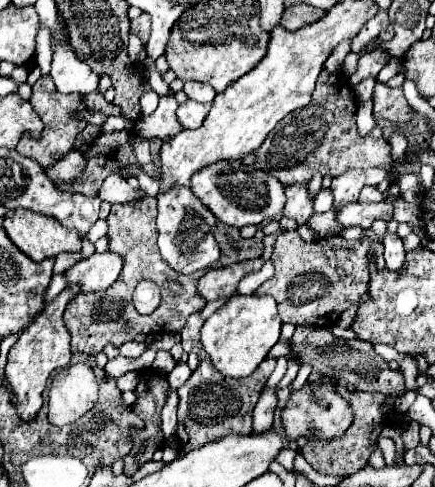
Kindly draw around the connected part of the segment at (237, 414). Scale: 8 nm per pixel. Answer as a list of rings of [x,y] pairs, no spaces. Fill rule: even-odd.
[[[193,313],[181,331],[183,349],[193,349],[201,361],[199,367],[191,373],[191,377],[185,381],[185,385],[177,391],[179,393],[179,431],[177,431],[177,437],[181,441],[183,453],[199,449],[211,441],[219,441],[227,435],[249,435],[253,407],[261,395],[261,389],[263,389],[267,377],[275,369],[275,359],[265,359],[255,369],[255,373],[251,373],[251,377],[245,377],[245,379],[223,377],[223,373],[219,373],[211,365],[207,353],[203,351],[203,347],[199,343],[201,325],[203,325],[203,319],[199,317],[199,313]],[[181,421],[185,427],[183,431],[181,431]]]

